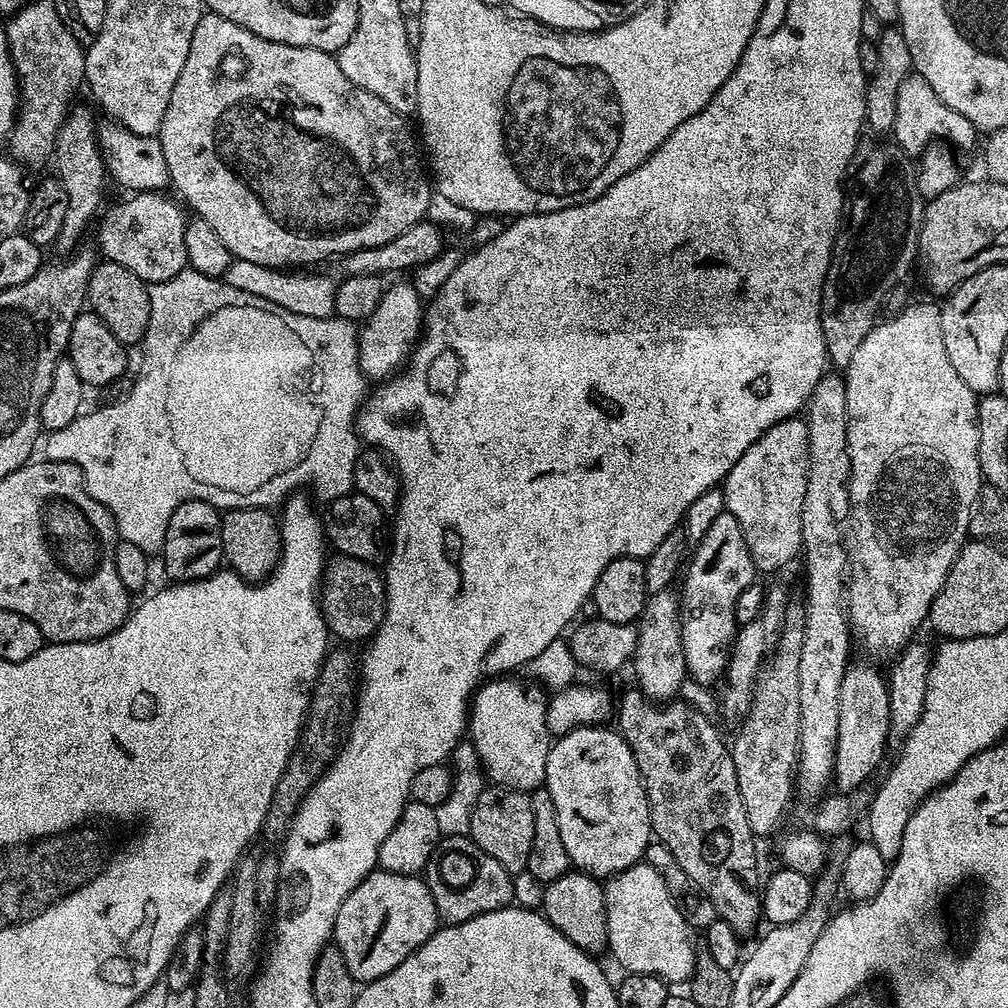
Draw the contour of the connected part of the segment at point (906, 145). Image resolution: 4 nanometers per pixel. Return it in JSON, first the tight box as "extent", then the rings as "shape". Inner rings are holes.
{"extent":[891,74,978,158],"shape":[[[910,74],[902,86],[898,86],[898,110],[894,113],[894,126],[891,135],[900,149],[908,153],[909,157],[916,158],[921,155],[933,142],[947,141],[953,149],[972,148],[976,144],[978,129],[962,114],[950,110],[934,90],[930,90],[930,82],[926,78]],[[948,136],[948,140],[946,140]]]}

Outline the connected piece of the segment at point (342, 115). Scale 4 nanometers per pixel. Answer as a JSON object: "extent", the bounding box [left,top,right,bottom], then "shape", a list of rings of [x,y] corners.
{"extent":[158,11,434,270],"shape":[[[205,11],[194,29],[190,52],[174,84],[158,137],[163,157],[166,158],[171,187],[176,187],[180,191],[179,199],[189,209],[192,207],[197,217],[209,224],[232,258],[272,269],[296,270],[301,267],[299,264],[316,264],[319,260],[330,259],[331,256],[349,256],[354,250],[386,246],[386,242],[394,242],[398,234],[406,234],[406,230],[425,219],[434,188],[422,163],[417,133],[408,129],[408,123],[399,112],[390,110],[390,106],[386,106],[382,98],[370,94],[370,90],[362,86],[354,86],[354,82],[350,82],[350,78],[342,74],[340,61],[333,53],[317,48],[279,44],[262,38],[218,14]]]}

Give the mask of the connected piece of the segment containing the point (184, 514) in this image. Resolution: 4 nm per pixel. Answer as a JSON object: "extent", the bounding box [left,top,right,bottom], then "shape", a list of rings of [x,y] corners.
{"extent":[162,500,225,581],"shape":[[[187,500],[178,506],[178,510],[174,510],[170,526],[166,526],[162,549],[164,572],[169,576],[169,581],[204,580],[221,567],[225,559],[220,529],[221,517],[213,504],[201,500]]]}

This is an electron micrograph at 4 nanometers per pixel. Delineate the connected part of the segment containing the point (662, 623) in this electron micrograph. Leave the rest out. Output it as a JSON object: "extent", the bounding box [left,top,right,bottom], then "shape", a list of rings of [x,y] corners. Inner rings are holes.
{"extent":[635,588,688,702],"shape":[[[672,588],[651,593],[644,603],[644,612],[638,621],[635,664],[635,683],[645,696],[657,702],[673,699],[684,678],[688,676],[680,633],[680,597]]]}

